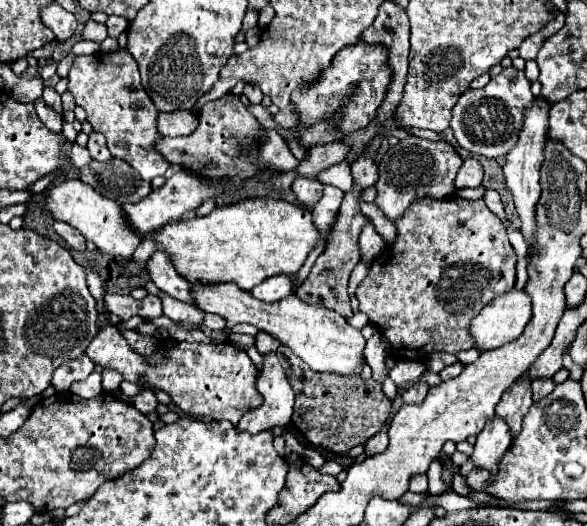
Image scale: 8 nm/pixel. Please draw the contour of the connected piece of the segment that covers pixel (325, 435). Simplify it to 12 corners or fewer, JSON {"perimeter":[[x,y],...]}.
{"perimeter":[[276,350],[296,394],[292,426],[348,452],[390,420],[392,400],[360,374],[312,372]]}

